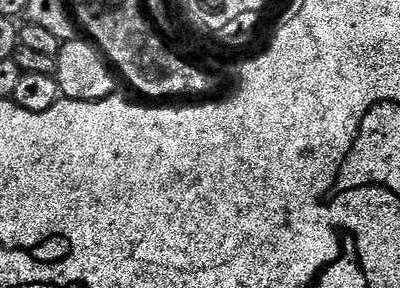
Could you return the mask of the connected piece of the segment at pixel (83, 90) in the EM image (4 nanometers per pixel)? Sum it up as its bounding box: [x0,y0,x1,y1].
[17,22,116,103]

